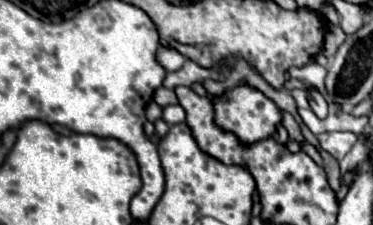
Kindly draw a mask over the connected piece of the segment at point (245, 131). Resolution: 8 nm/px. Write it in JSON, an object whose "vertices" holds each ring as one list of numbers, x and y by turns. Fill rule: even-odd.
{"vertices":[[248,86,232,88,222,98,214,98,214,110,216,110,216,124,220,124,224,130,234,132,244,144,258,142,262,138,272,136,276,132,276,124,280,124,278,106,272,100,268,100,264,94]]}

